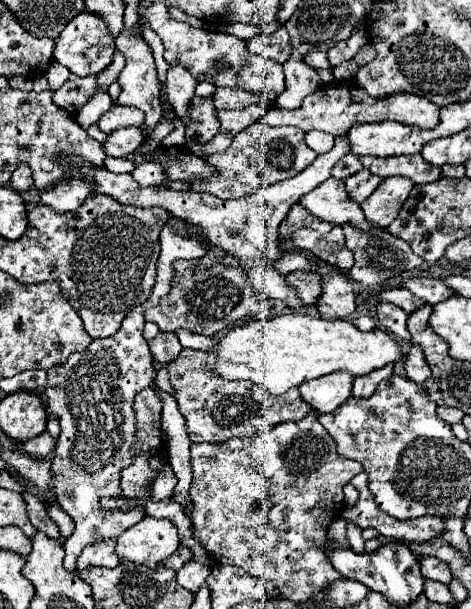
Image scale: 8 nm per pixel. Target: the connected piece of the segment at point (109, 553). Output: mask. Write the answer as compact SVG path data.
M101 540L89 544L77 560L77 572L81 572L85 566L117 566L119 556L115 554L115 544L117 540Z

